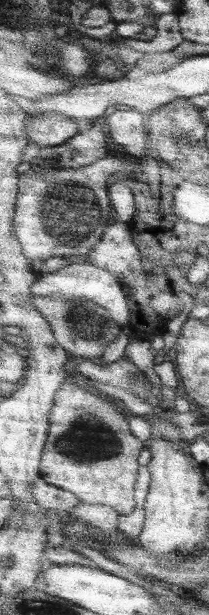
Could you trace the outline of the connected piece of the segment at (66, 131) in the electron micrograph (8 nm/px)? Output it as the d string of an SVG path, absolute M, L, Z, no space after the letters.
M45 112L39 116L28 117L27 137L30 142L42 147L60 146L78 136L85 126L75 118L57 112Z

